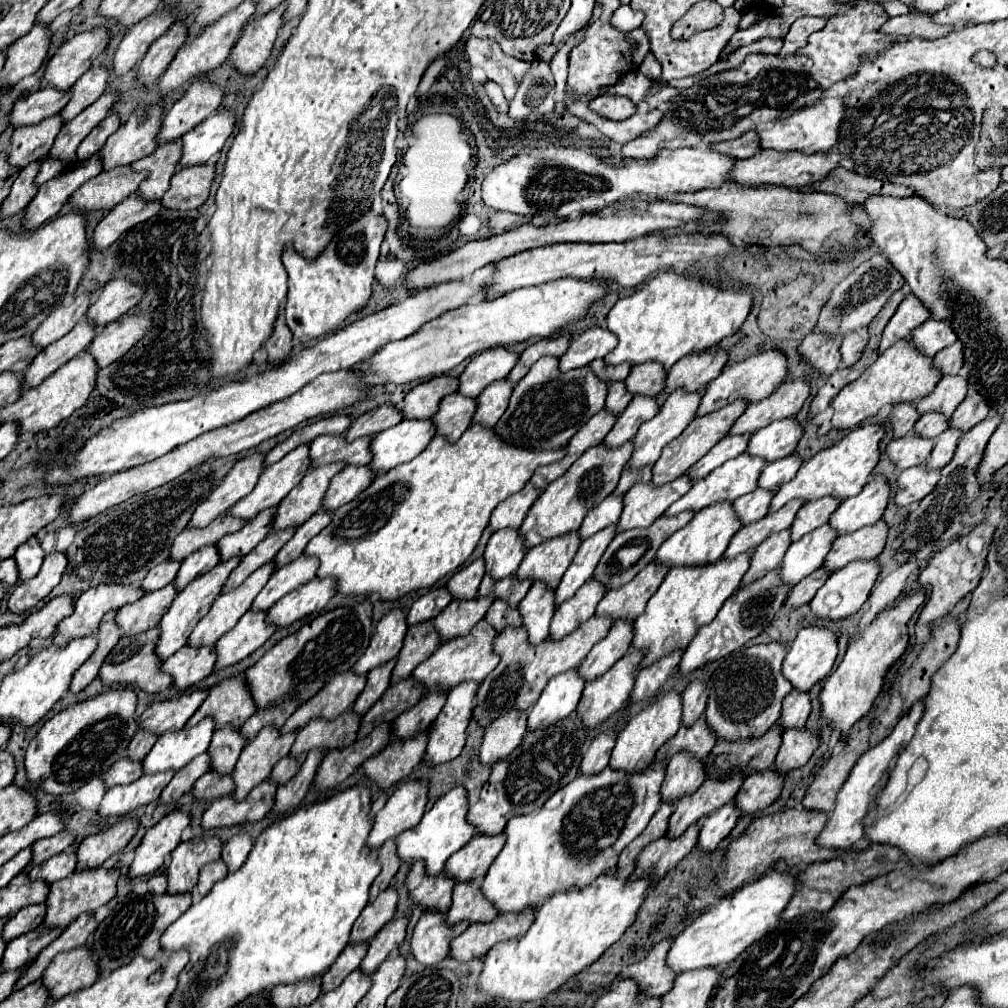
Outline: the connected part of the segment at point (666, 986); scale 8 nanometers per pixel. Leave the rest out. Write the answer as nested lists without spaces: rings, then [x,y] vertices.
[[[674,938],[660,940],[642,962],[626,966],[622,970],[622,978],[634,978],[646,992],[646,996],[664,996],[666,990],[670,990],[672,982],[676,980],[676,974],[668,970],[666,964],[666,956],[672,942]]]

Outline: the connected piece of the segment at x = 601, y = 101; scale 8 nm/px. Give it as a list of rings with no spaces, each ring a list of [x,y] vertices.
[[[598,96],[590,100],[590,110],[608,120],[626,120],[636,112],[636,106],[624,96]]]

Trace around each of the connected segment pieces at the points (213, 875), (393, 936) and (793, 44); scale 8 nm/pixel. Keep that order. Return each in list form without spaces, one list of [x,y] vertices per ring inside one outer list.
[[[222,860],[206,864],[202,868],[200,880],[198,880],[198,892],[200,892],[200,896],[206,896],[216,882],[220,882],[220,880],[226,878],[226,874],[228,874],[228,870],[226,870],[226,864]]]
[[[400,918],[400,920],[390,920],[372,940],[370,940],[370,946],[368,946],[368,952],[360,964],[360,970],[364,974],[374,974],[374,970],[390,956],[390,952],[394,952],[400,942],[404,940],[406,936],[406,924],[408,920],[406,918]]]
[[[812,16],[798,18],[790,26],[790,32],[784,36],[784,48],[780,50],[780,56],[796,54],[800,48],[804,48],[808,44],[808,36],[824,26],[826,26],[826,20],[822,20],[822,18],[812,18]]]

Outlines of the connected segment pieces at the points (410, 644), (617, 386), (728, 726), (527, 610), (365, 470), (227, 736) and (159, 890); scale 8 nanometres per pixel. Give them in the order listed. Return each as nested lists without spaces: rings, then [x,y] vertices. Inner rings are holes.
[[[424,622],[424,624],[416,624],[408,630],[406,638],[404,638],[404,646],[396,658],[396,666],[392,670],[392,684],[408,678],[412,674],[412,670],[424,662],[426,658],[430,658],[430,654],[440,646],[438,640],[438,632],[434,630],[432,622]]]
[[[614,382],[610,388],[608,388],[608,396],[606,396],[606,404],[604,404],[604,410],[612,412],[612,414],[620,414],[628,402],[632,400],[632,396],[628,394],[624,382]]]
[[[768,642],[736,650],[726,656],[714,670],[708,682],[708,706],[704,712],[706,724],[712,728],[718,740],[752,740],[766,734],[780,718],[780,704],[792,690],[790,682],[782,676],[782,662],[786,658],[786,646],[780,642]]]
[[[534,582],[524,600],[518,604],[522,626],[528,632],[528,642],[532,646],[548,638],[548,626],[554,616],[554,592],[548,592],[542,582]]]
[[[346,466],[336,474],[324,494],[322,508],[324,510],[336,510],[350,500],[354,500],[362,490],[368,488],[372,482],[372,470],[368,466]]]
[[[224,726],[214,732],[208,756],[210,756],[210,772],[228,776],[234,770],[234,764],[246,746],[246,740],[240,736],[240,732],[232,726]]]
[[[164,874],[150,876],[150,880],[148,880],[148,892],[150,894],[164,894],[166,892],[166,876]]]

